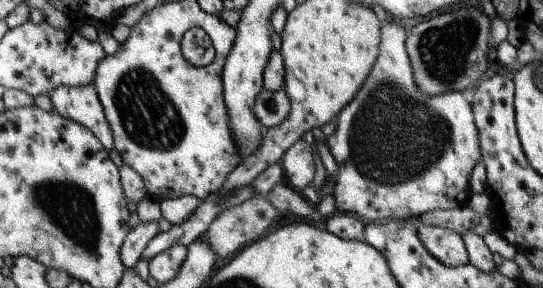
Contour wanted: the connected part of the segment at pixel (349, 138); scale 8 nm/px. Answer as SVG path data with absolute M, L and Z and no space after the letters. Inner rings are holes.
M384 23L379 29L379 46L378 55L371 70L364 78L362 87L358 88L356 95L338 112L335 117L335 130L332 135L325 138L330 156L336 161L336 177L333 179L333 201L337 208L336 212L344 214L352 214L356 216L362 223L367 222L384 222L387 220L416 220L430 210L451 210L454 208L466 207L467 200L471 195L468 188L468 180L472 167L481 161L481 151L479 148L479 136L476 126L474 125L471 105L468 104L462 93L459 91L442 92L430 97L416 85L413 78L411 61L409 60L407 49L405 48L405 40L407 36L404 34L404 28L396 23Z

